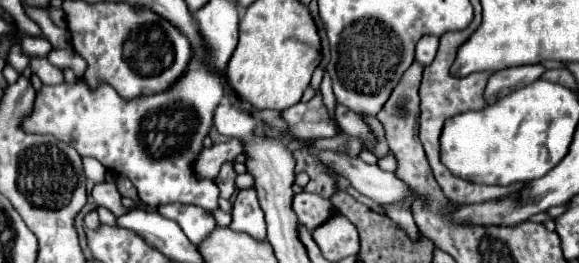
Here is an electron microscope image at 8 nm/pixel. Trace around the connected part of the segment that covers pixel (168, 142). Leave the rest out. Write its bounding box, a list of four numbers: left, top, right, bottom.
[22,59,224,211]

